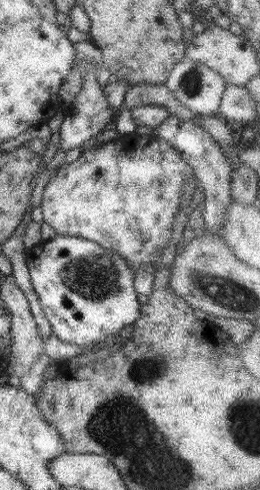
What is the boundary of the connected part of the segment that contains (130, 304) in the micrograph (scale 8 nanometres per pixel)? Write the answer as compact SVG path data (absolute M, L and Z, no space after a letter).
M56 235L47 241L32 243L26 252L34 292L38 294L44 316L52 332L62 342L77 344L82 350L92 352L100 348L104 338L133 325L140 317L140 302L134 288L135 270L119 254L100 246L97 242L74 236Z

